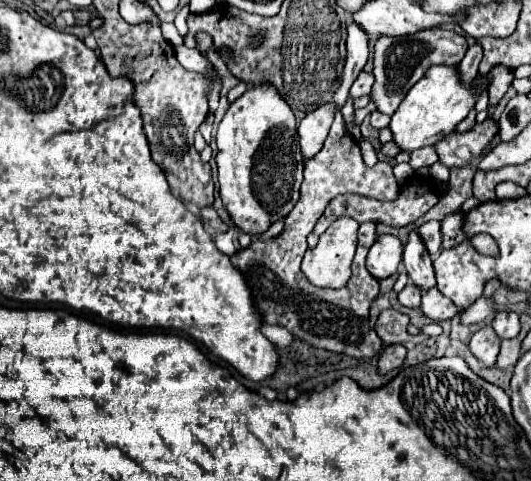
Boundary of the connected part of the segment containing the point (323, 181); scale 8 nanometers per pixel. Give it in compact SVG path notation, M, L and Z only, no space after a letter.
M336 110L334 124L324 142L324 148L322 152L318 152L318 156L314 156L314 160L305 161L303 176L300 200L286 218L282 234L272 240L254 240L250 248L240 250L232 256L232 264L248 280L254 302L268 324L284 326L294 336L298 336L314 348L342 352L354 358L378 356L382 340L368 326L368 308L372 300L378 296L380 284L374 278L370 278L370 272L366 270L366 254L377 239L376 224L366 222L359 226L354 274L350 276L346 288L328 290L312 286L302 274L300 262L306 252L308 234L312 232L318 216L324 212L324 208L334 196L362 194L376 200L392 200L394 196L398 196L398 182L392 174L392 166L388 162L378 162L368 170L362 160L358 142L346 130L340 110Z

